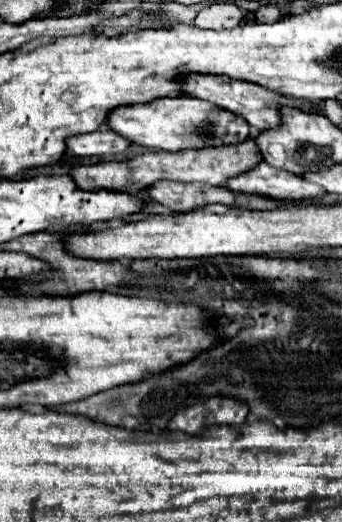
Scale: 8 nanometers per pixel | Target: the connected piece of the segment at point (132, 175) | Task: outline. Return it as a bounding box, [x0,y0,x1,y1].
[70,140,262,192]

